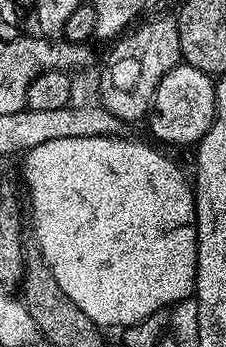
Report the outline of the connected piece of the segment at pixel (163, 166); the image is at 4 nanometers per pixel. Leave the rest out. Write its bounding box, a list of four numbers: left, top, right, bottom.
[23,135,197,327]

